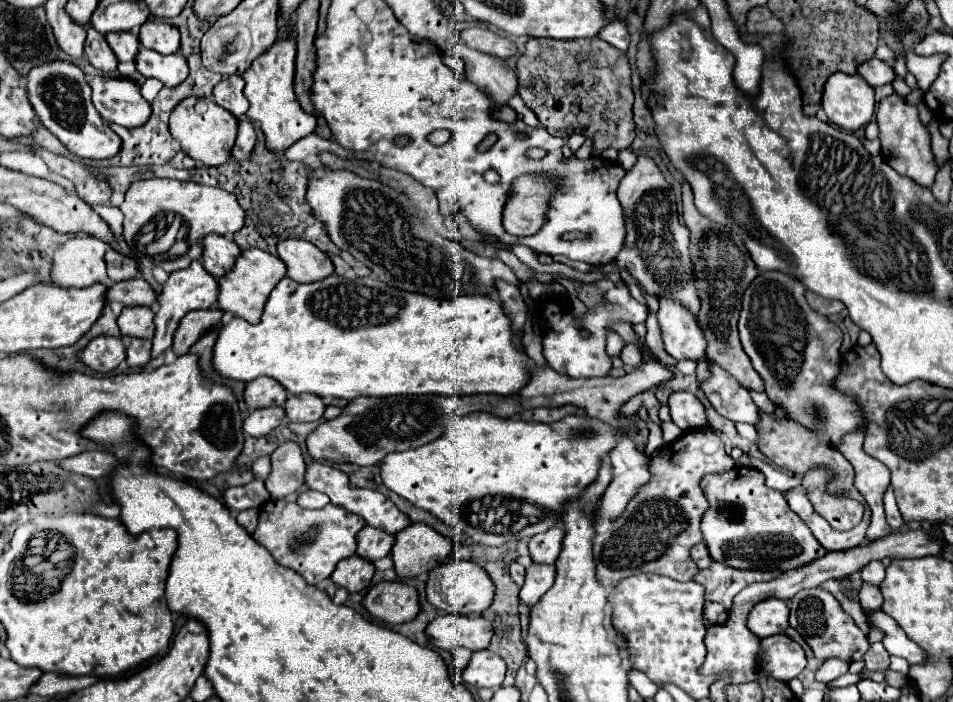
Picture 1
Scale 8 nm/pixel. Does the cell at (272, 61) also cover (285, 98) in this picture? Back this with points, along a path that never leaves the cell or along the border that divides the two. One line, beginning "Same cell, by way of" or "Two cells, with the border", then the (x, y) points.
Same cell, by way of (273, 68), (285, 81)

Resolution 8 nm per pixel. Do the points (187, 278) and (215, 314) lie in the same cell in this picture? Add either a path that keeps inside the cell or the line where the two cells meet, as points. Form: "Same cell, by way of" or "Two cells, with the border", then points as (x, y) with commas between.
Two cells, with the border (172, 347), (175, 332), (185, 314), (193, 310), (208, 310), (209, 308), (216, 307)

